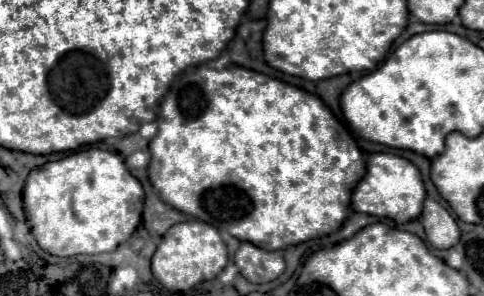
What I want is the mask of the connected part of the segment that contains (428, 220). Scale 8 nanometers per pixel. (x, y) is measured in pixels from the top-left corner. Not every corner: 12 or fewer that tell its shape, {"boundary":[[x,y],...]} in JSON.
{"boundary":[[433,199],[425,201],[421,223],[435,249],[459,243],[451,213]]}

